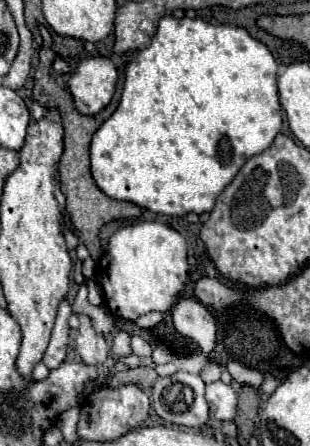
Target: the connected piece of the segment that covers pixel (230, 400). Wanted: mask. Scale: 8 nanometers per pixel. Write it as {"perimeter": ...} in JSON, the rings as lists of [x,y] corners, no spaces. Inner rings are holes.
{"perimeter":[[[219,382],[207,384],[205,398],[211,404],[211,414],[221,420],[221,422],[233,422],[235,412],[237,412],[237,394],[231,386]]]}

